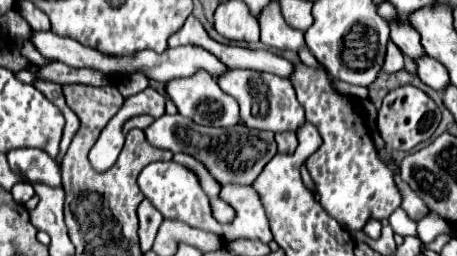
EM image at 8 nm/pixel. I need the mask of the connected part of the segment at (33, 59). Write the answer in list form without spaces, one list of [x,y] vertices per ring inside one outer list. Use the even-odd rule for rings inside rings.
[[[25,40],[23,46],[20,49],[20,53],[24,55],[32,64],[41,67],[42,65],[46,65],[51,61],[42,57],[38,50],[30,43],[30,41]]]

